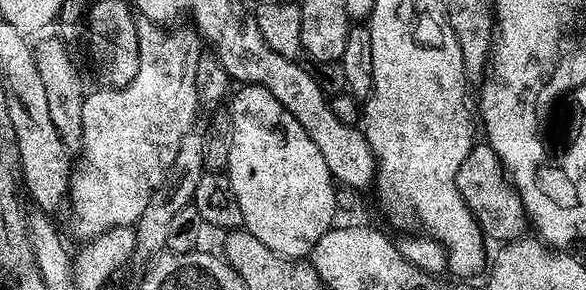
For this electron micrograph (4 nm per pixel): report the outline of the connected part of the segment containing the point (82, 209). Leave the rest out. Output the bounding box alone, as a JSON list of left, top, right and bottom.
[70,20,202,239]

